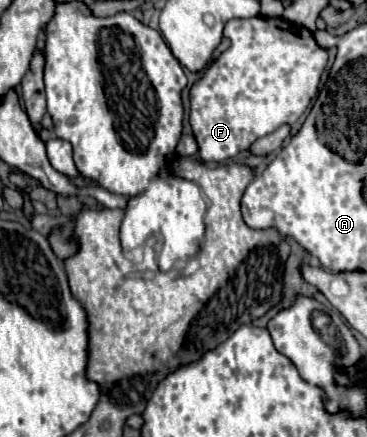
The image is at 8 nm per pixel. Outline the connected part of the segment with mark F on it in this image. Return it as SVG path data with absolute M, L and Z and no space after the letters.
M233 19L225 25L225 37L231 39L231 47L213 61L201 81L191 89L191 129L199 145L199 157L207 163L231 159L277 127L285 123L293 125L315 97L321 73L327 65L327 51L317 45L313 33L287 21L285 29L279 29L273 19Z

